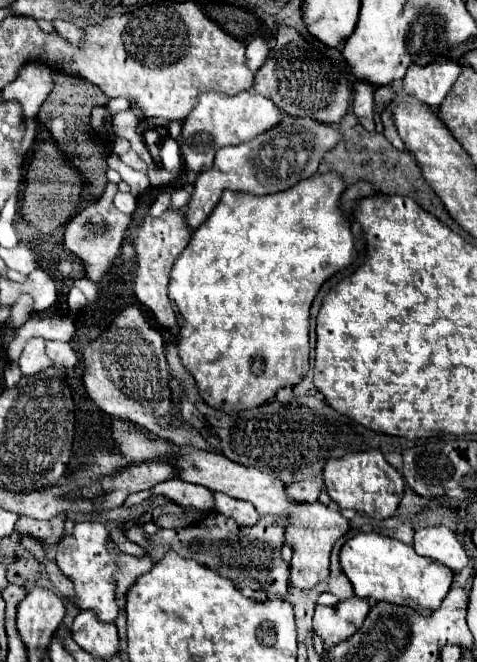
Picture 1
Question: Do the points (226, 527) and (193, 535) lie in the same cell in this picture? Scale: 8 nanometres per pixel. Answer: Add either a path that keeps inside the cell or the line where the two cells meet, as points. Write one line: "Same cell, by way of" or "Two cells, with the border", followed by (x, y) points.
Same cell, by way of (202, 533)

